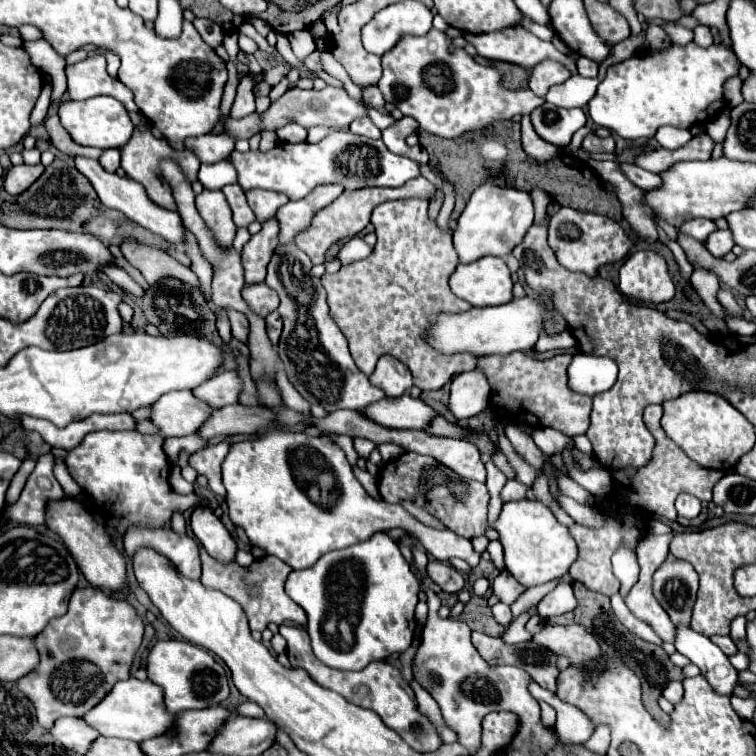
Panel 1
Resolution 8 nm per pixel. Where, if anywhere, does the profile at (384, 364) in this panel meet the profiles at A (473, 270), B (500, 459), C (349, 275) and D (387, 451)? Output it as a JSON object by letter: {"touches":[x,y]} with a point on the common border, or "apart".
{"A":"apart","B":"apart","C":{"touches":[396,359]},"D":"apart"}

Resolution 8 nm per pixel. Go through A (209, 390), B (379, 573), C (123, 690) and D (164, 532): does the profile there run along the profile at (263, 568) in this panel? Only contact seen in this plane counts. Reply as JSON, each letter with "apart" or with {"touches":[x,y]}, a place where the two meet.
{"A":"apart","B":{"touches":[292,599]},"C":"apart","D":{"touches":[200,561]}}

